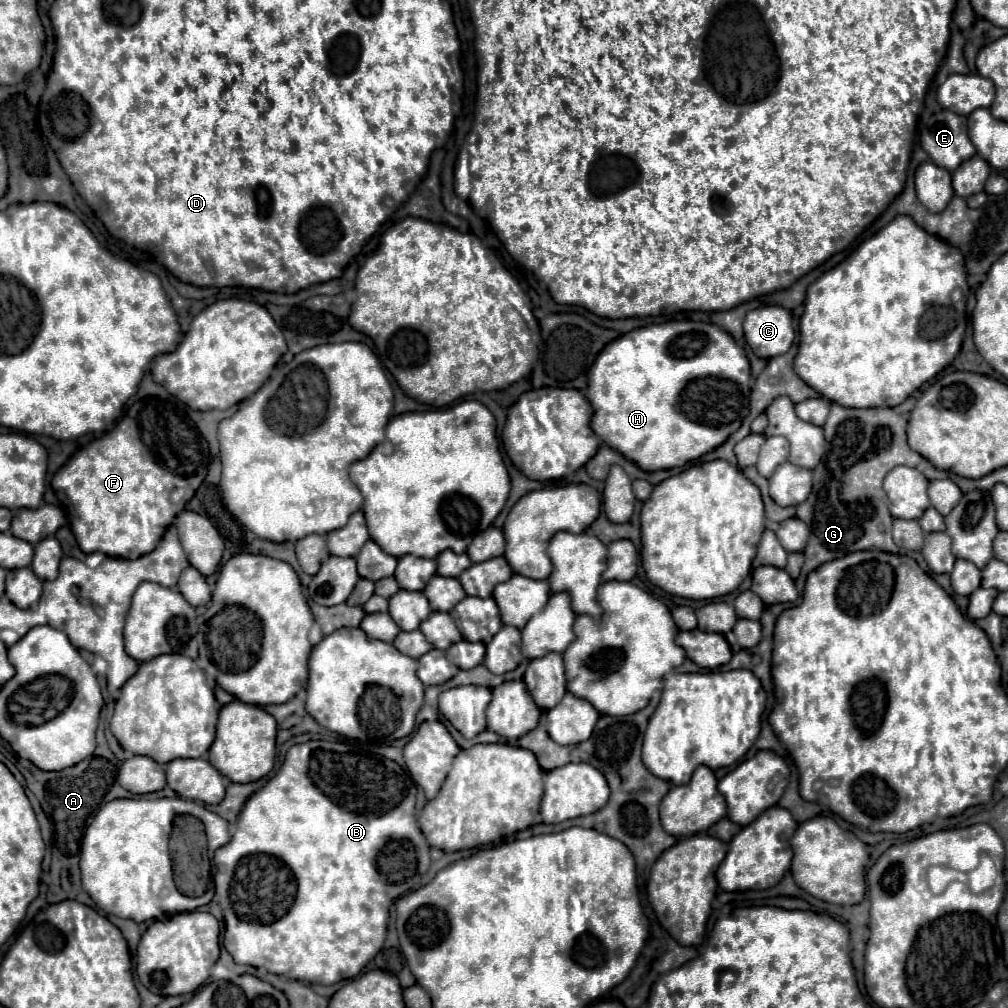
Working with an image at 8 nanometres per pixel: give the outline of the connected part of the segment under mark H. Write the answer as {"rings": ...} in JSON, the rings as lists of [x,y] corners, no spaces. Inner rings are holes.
{"rings":[[[668,321],[634,329],[610,341],[588,373],[588,399],[594,409],[594,433],[646,473],[684,467],[720,447],[748,415],[748,397],[750,363],[734,339],[712,323]]]}

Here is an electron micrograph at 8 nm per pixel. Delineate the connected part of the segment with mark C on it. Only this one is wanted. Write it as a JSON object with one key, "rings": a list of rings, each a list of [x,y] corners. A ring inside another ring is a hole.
{"rings":[[[778,305],[754,309],[744,319],[744,335],[758,357],[770,359],[782,355],[794,341],[792,317]]]}

